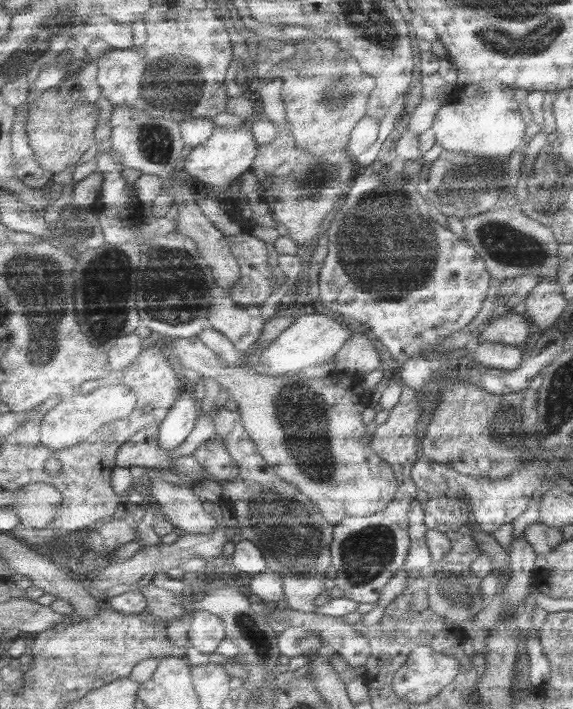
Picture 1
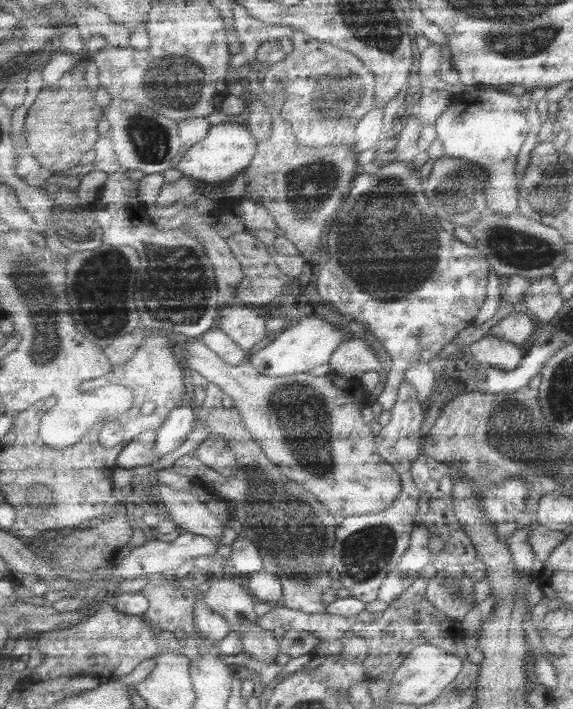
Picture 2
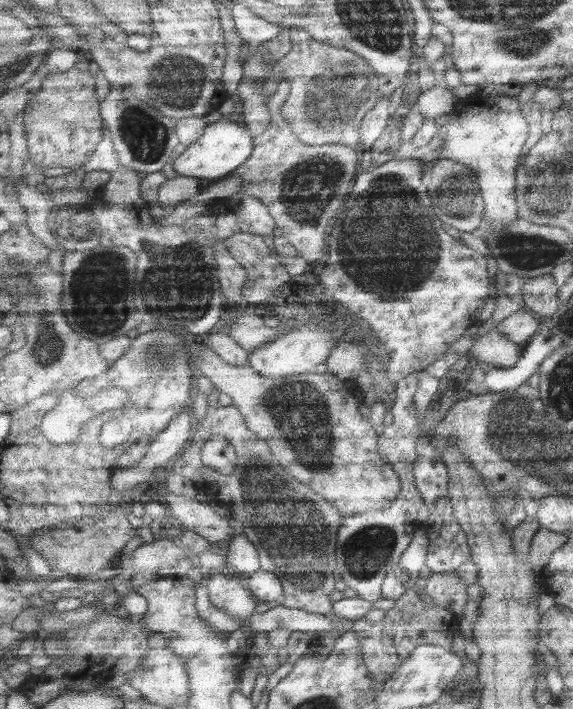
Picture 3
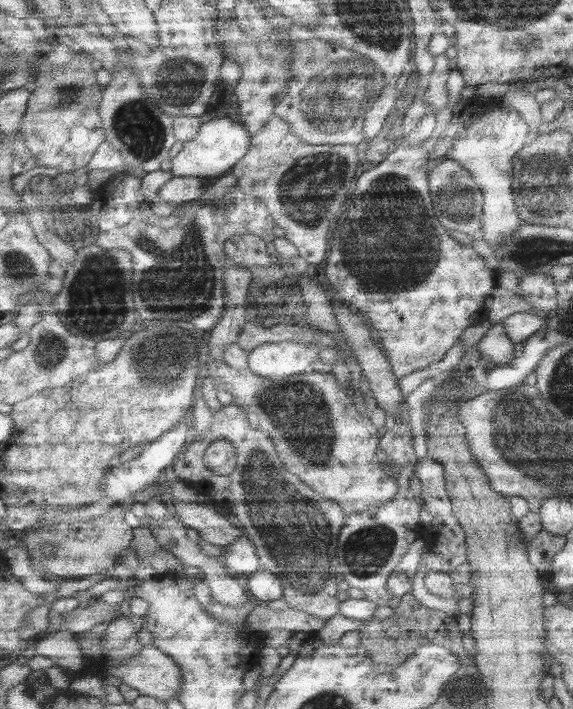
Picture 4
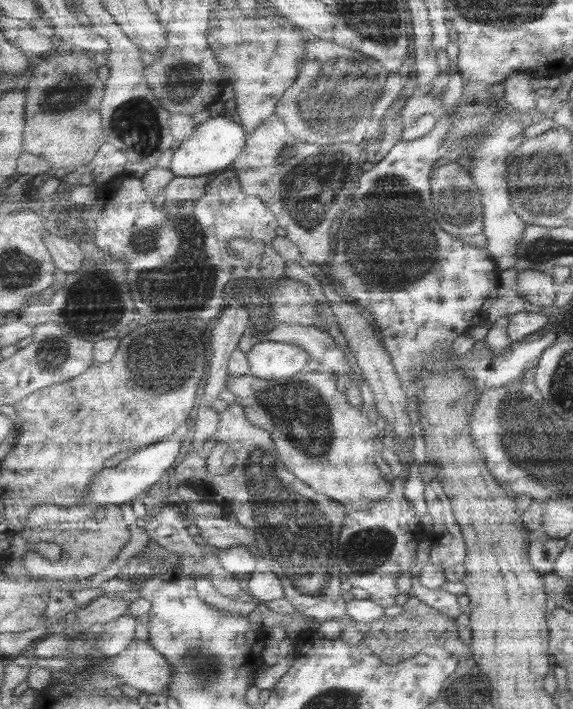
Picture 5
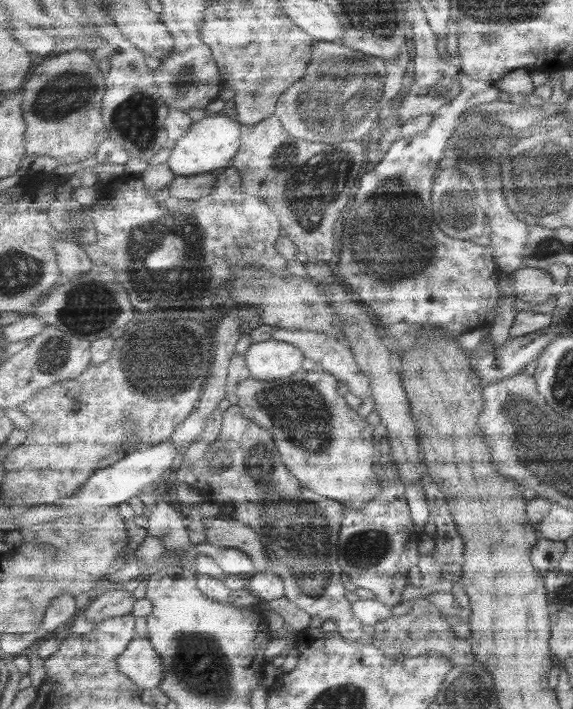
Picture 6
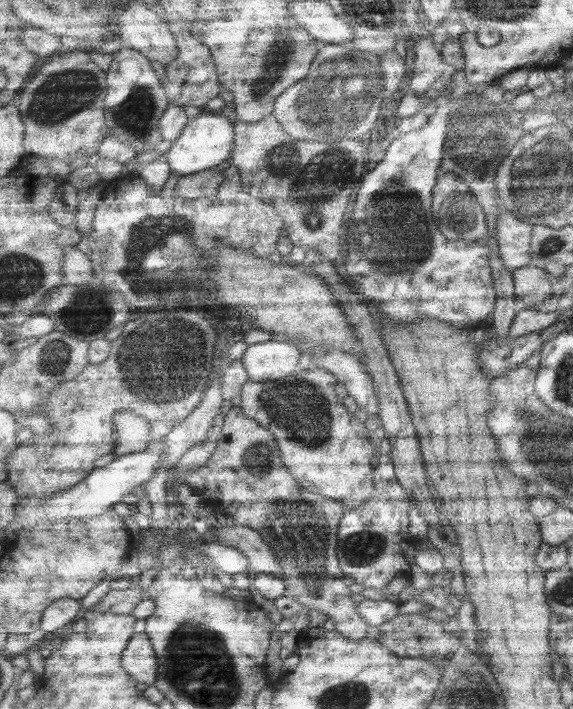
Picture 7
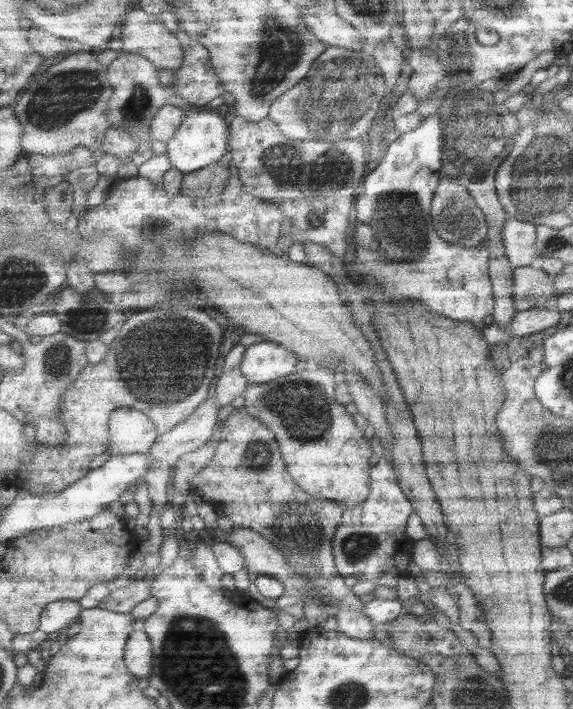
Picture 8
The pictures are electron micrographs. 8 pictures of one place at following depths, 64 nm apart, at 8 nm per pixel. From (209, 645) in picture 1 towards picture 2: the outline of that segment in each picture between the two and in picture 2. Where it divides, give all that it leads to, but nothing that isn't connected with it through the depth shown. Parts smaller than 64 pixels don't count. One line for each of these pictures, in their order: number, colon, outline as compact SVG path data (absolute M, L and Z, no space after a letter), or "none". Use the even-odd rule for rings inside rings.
2: M199 592L197 602L193 606L193 614L195 614L197 628L201 628L201 636L205 636L209 644L219 644L223 638L229 636L229 632L233 632L231 624L205 604L205 592L203 594Z

